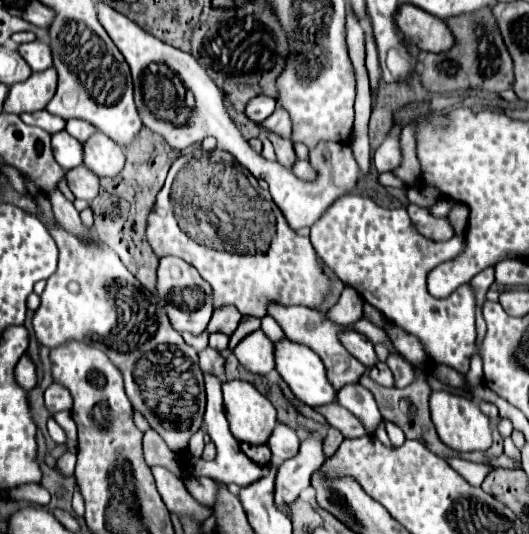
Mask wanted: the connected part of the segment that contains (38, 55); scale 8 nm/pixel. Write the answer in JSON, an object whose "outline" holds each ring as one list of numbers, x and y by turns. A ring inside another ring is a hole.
{"outline":[[42,40,20,44,18,52,28,62,28,66,32,68,32,72,42,72,42,70,46,70,46,68,52,66,50,46,46,42,42,42]]}

